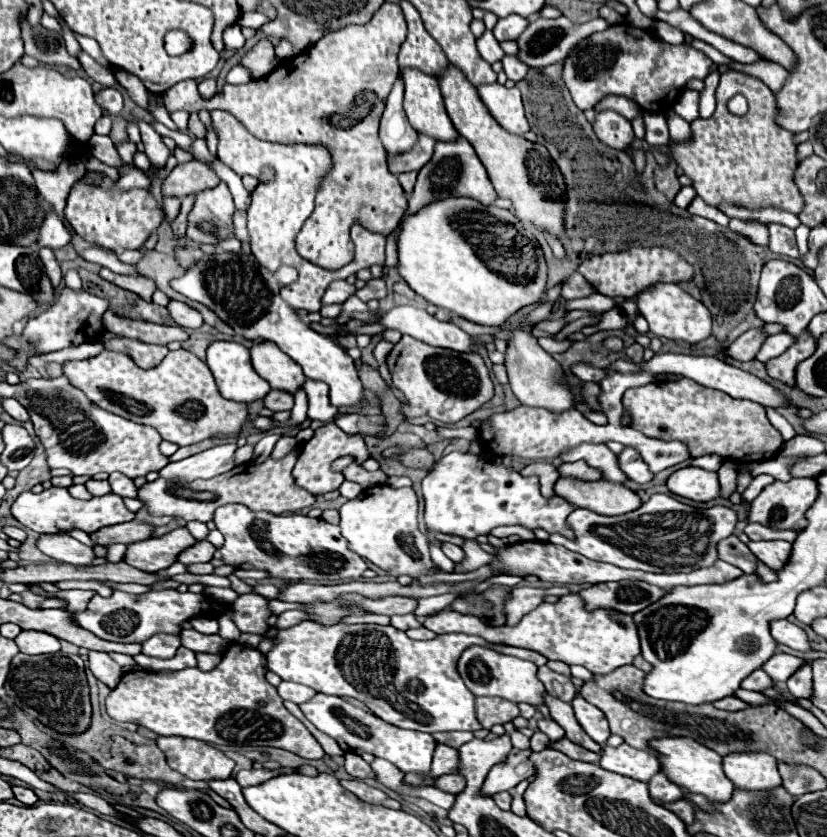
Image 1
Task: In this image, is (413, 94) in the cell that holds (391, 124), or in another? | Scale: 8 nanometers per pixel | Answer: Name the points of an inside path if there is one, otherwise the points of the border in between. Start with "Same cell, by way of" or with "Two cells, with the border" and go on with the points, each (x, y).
Two cells, with the border (399, 77), (402, 79), (404, 87), (404, 112), (406, 113), (406, 116), (408, 117), (410, 124), (419, 133)

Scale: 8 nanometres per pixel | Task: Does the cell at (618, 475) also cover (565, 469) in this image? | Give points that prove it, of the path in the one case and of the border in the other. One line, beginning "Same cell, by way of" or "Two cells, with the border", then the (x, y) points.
Two cells, with the border (560, 462), (570, 463), (584, 460), (590, 466), (599, 468), (603, 472), (603, 479)

